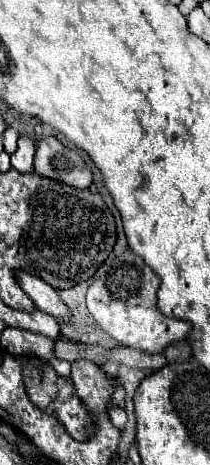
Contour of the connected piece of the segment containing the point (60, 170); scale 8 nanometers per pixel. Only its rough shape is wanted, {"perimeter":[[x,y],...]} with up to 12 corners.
{"perimeter":[[39,141],[35,171],[77,189],[93,183],[79,151]]}

